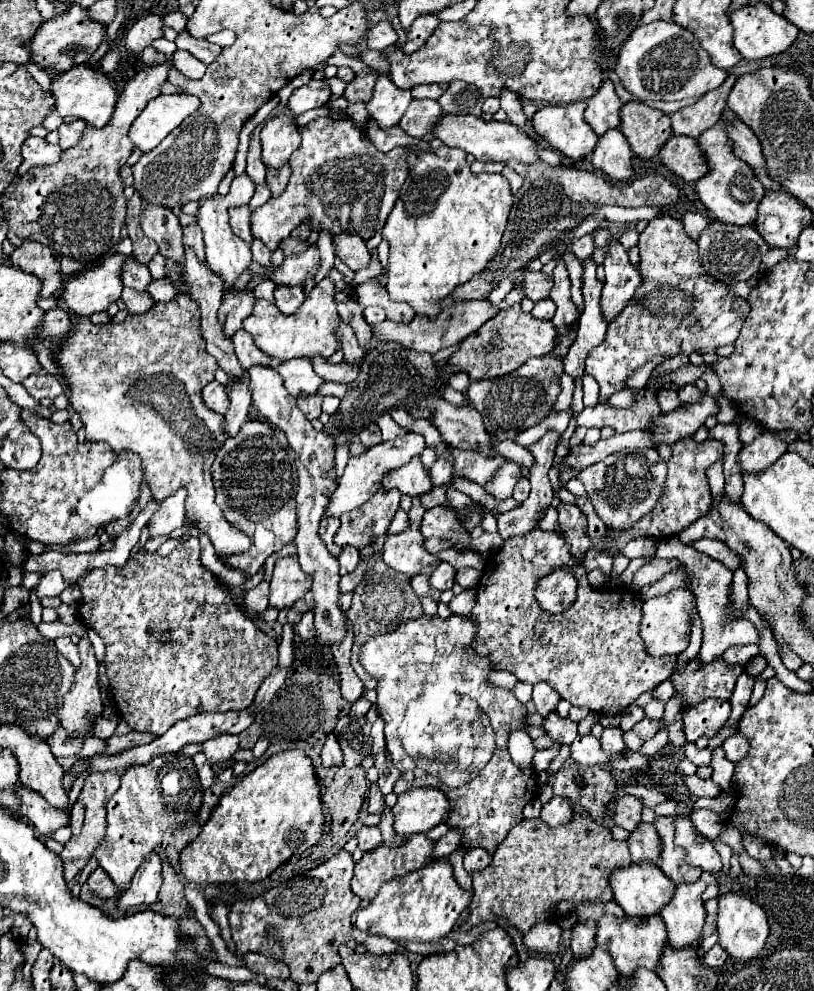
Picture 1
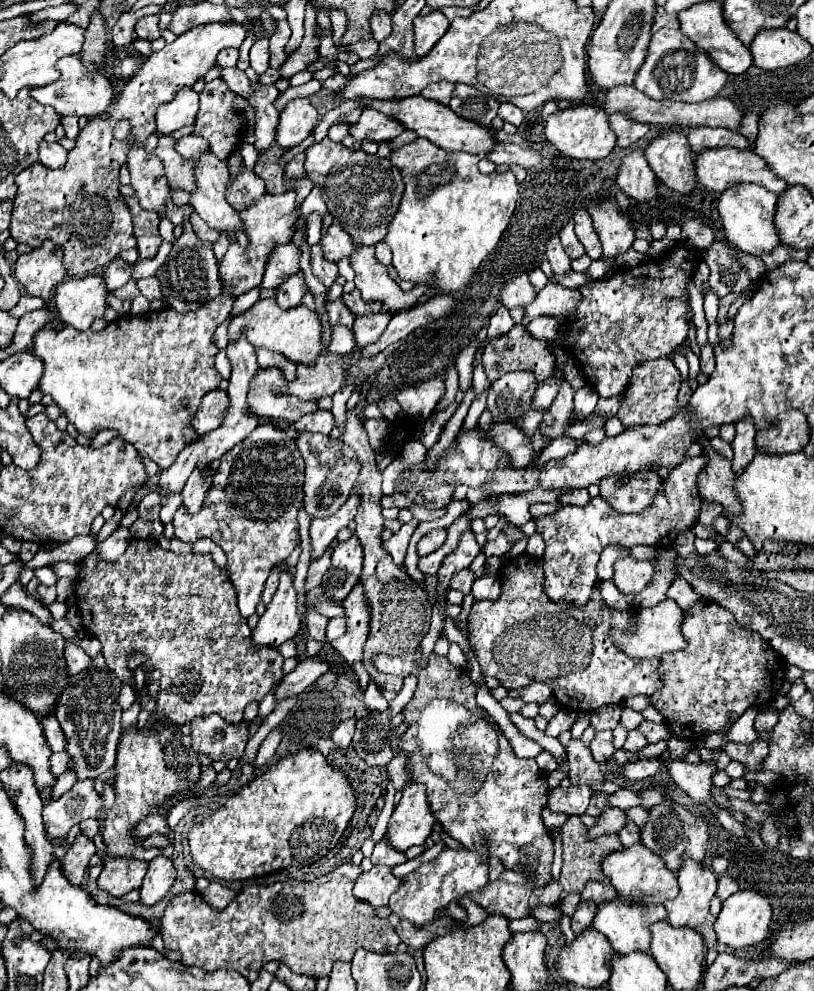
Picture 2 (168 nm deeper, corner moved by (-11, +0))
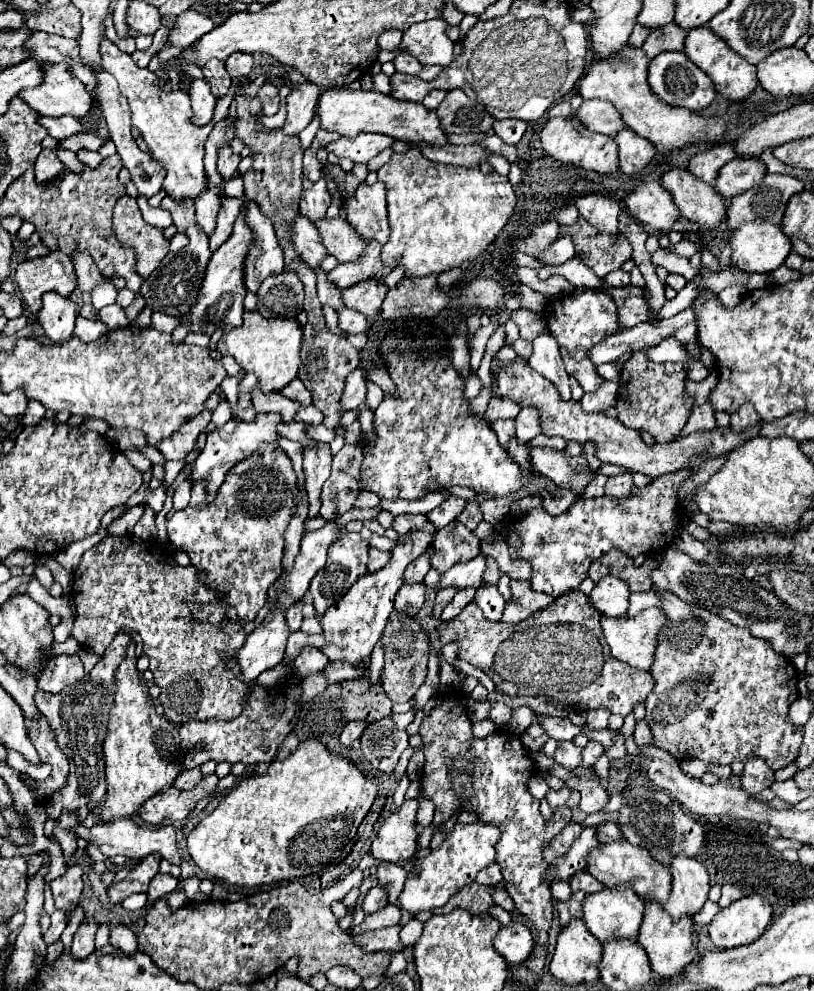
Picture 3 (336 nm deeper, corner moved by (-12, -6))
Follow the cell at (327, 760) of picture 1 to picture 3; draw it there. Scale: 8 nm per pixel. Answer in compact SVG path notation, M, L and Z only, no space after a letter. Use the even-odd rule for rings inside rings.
M352 721L352 723L348 723L346 727L344 727L344 731L342 731L342 735L340 735L340 741L342 741L342 745L350 745L352 741L356 741L360 735L362 735L362 731L366 729L366 721Z

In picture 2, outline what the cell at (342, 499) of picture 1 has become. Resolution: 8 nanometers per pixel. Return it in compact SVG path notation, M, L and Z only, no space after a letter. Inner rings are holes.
M353 487L349 499L341 505L341 509L335 515L311 521L309 533L311 533L311 543L313 543L313 557L319 557L333 543L335 535L343 527L347 527L349 521L353 521L353 517L357 515L357 509L359 509L359 501L361 501L361 495Z

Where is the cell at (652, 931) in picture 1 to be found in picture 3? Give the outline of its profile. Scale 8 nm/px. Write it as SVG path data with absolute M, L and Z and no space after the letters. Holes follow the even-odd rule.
M618 885L614 889L604 887L598 893L586 895L584 903L582 903L582 911L584 911L584 923L588 927L588 931L600 939L612 939L612 937L624 937L624 939L634 939L636 941L636 933L640 929L642 917L644 917L644 901L632 891L630 885Z

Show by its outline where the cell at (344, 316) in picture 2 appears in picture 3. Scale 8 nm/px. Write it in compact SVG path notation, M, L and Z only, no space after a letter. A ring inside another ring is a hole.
M314 267L312 269L314 273L316 273L316 289L318 289L318 299L320 299L320 303L322 305L332 305L334 309L336 307L342 307L342 301L338 299L336 301L336 297L340 297L340 289L336 287L336 285L332 285L332 281L328 281L328 277L326 277L326 273L320 269L320 267Z

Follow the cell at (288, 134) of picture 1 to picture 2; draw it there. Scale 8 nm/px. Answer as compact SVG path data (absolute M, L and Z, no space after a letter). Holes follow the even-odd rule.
M293 99L281 111L281 119L275 131L275 141L281 149L289 151L297 147L301 141L305 141L317 123L319 123L317 111L309 103L309 99Z

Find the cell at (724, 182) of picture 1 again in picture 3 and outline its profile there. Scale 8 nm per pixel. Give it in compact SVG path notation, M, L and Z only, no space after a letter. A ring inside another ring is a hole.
M750 221L750 223L742 225L730 237L730 245L732 245L732 261L734 261L734 265L738 269L746 271L746 273L772 273L780 265L784 265L786 257L792 251L790 239L782 233L780 225L772 225L770 221Z

